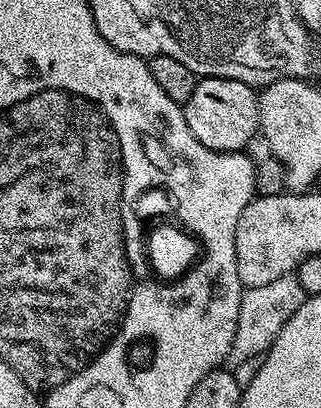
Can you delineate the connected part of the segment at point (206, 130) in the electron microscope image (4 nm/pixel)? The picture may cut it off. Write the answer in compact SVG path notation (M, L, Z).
M200 78L193 89L193 97L189 97L182 108L189 133L214 151L243 151L250 145L251 138L260 134L259 96L256 88L241 81Z

